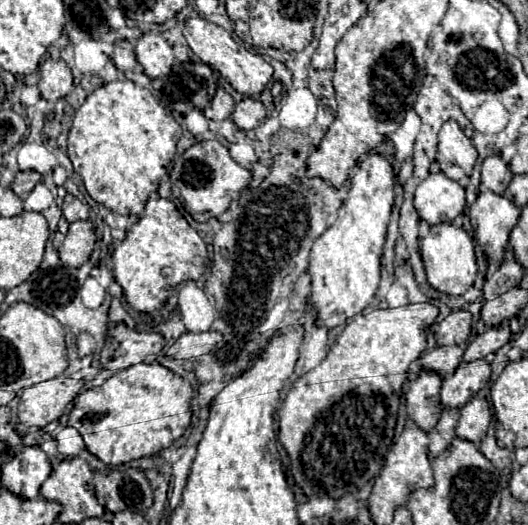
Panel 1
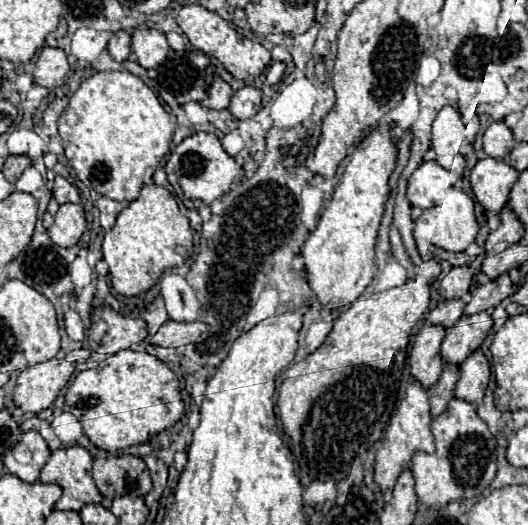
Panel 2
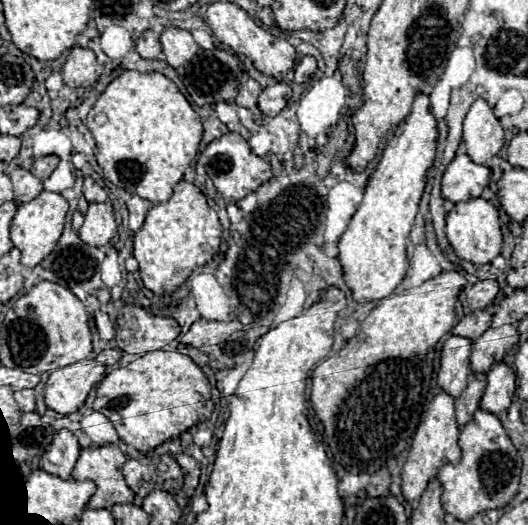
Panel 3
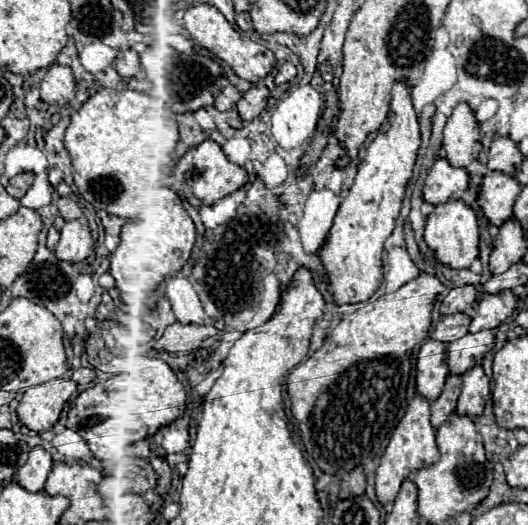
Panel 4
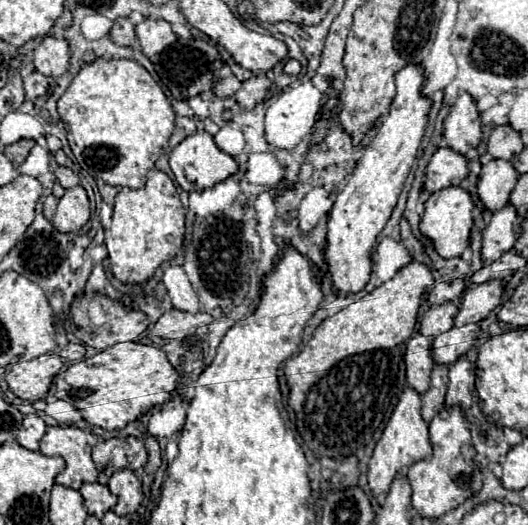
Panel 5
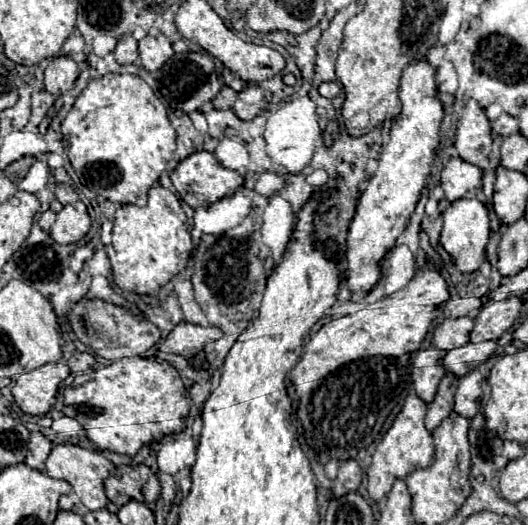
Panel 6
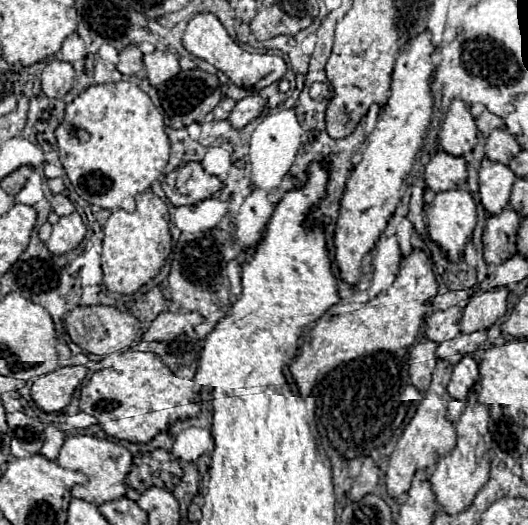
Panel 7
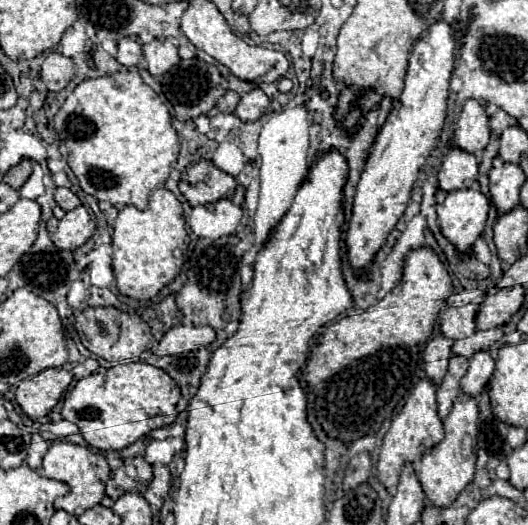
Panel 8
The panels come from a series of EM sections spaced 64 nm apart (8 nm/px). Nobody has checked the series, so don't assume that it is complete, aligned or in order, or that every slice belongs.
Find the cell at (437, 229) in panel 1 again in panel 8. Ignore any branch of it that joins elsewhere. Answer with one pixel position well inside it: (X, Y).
(462, 216)

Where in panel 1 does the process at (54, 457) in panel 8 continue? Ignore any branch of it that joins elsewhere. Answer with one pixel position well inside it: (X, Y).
(71, 484)

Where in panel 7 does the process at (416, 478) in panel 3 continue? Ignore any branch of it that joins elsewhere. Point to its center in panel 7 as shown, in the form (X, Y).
(429, 436)

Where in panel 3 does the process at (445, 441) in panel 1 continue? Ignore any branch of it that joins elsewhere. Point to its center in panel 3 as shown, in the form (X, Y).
(467, 405)

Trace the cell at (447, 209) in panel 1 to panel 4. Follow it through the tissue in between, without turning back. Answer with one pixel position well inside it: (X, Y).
(444, 184)

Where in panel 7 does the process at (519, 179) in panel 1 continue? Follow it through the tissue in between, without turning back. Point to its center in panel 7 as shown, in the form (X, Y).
(526, 163)

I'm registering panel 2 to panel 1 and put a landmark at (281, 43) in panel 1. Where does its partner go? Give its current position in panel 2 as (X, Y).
(281, 28)

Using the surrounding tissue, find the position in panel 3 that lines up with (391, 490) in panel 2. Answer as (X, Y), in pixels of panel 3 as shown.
(417, 506)

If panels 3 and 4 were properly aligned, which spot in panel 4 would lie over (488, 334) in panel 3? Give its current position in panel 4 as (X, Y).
(463, 342)

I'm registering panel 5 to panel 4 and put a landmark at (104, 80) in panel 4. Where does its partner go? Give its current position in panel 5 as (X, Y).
(99, 52)

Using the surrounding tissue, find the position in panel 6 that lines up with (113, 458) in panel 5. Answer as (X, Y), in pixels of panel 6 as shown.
(123, 489)

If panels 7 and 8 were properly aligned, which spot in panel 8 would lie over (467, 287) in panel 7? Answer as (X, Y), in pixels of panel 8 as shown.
(480, 288)

